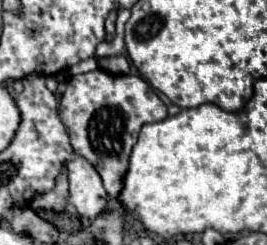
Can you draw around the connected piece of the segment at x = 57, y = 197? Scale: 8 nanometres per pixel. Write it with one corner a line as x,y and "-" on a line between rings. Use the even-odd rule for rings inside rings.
67,165
61,167
61,173
55,179
55,187
51,191
39,193
31,199
31,209
51,209
63,211
67,203

